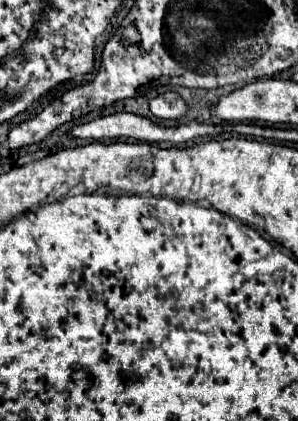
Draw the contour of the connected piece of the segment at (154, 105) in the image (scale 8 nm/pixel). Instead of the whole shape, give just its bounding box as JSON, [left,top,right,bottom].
[149,92,187,120]

